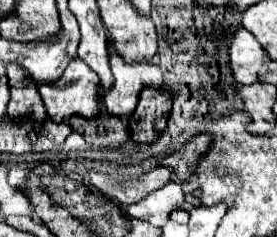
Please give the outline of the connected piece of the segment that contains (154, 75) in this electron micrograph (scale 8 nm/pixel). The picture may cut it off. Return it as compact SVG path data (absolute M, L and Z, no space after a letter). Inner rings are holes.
M109 39L109 65L111 65L115 83L105 93L103 99L111 115L119 115L119 117L131 115L139 101L139 91L143 87L147 85L163 87L163 73L155 61L123 63L123 59L115 55L115 47L111 47L111 39Z

